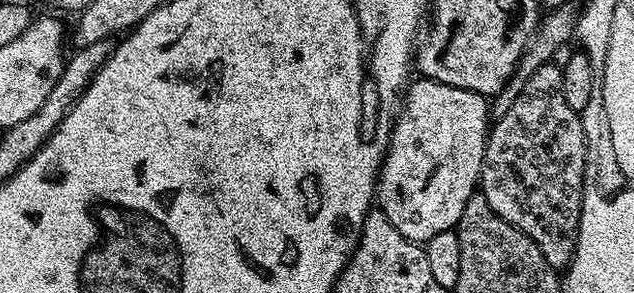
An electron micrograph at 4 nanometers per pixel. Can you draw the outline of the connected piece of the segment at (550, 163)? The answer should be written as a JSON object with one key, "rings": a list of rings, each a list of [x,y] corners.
{"rings":[[[555,62],[541,66],[525,82],[517,102],[509,106],[509,114],[494,121],[487,134],[483,173],[479,175],[481,194],[498,216],[537,242],[545,262],[556,270],[566,269],[575,257],[587,180],[587,147],[582,118],[565,102],[563,69]]]}

